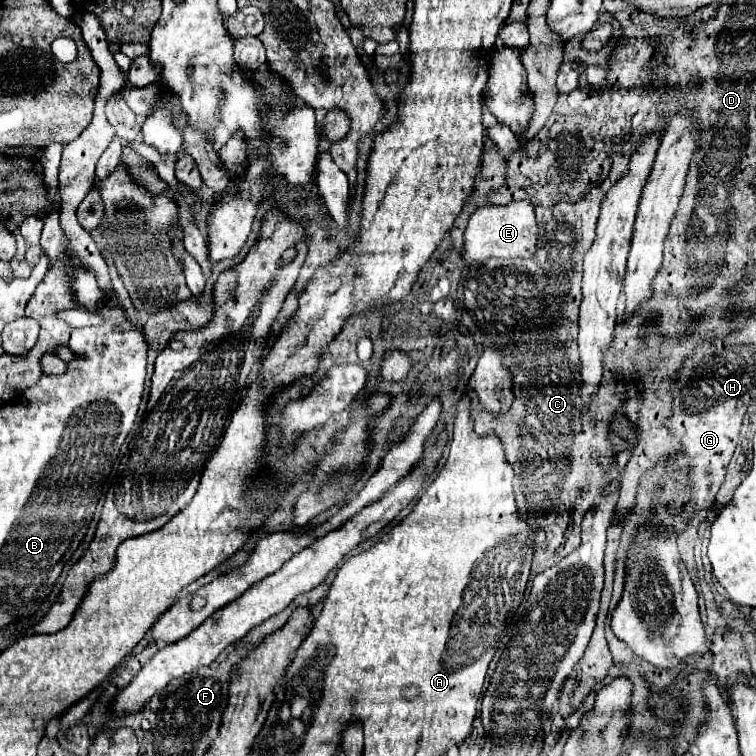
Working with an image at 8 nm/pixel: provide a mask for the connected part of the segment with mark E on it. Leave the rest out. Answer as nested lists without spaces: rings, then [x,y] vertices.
[[[512,201],[504,207],[486,205],[470,215],[466,227],[466,263],[484,263],[488,259],[530,259],[536,253],[538,243],[538,221],[534,205],[530,201]]]

